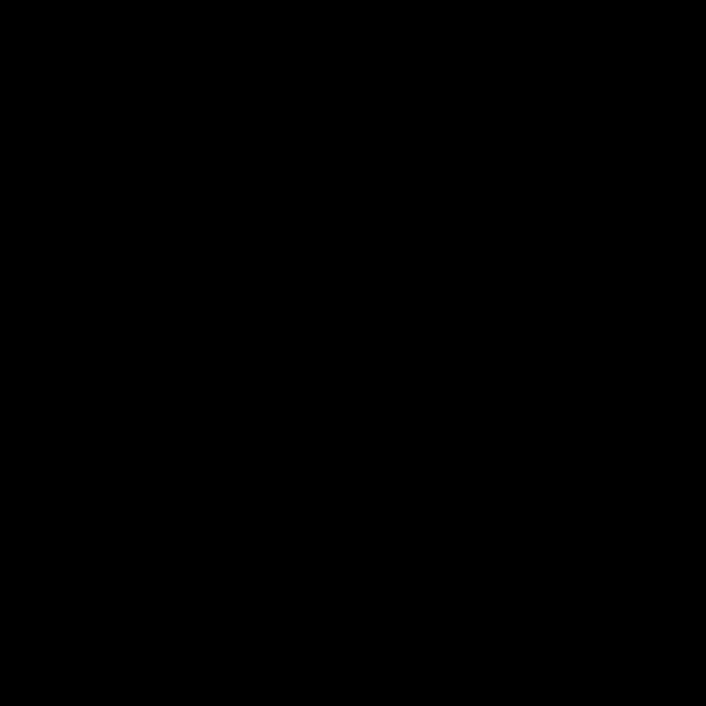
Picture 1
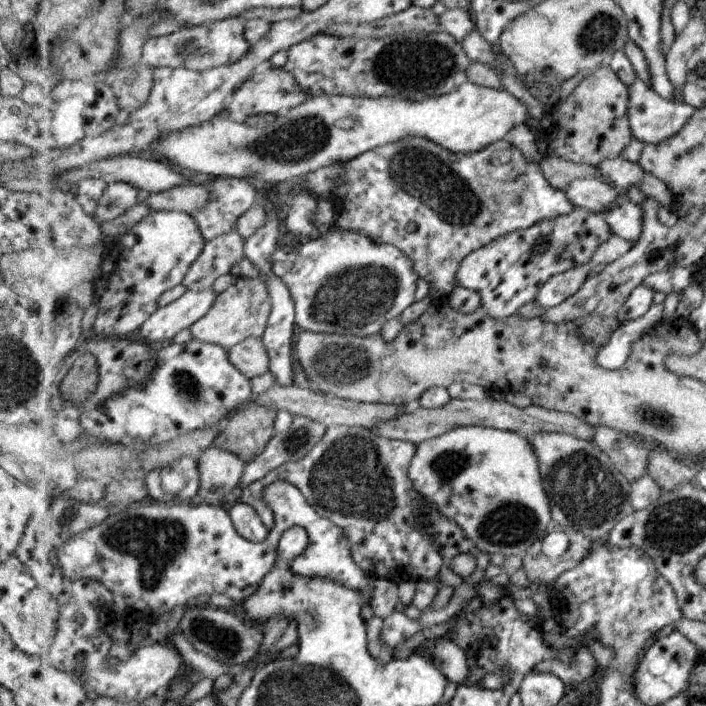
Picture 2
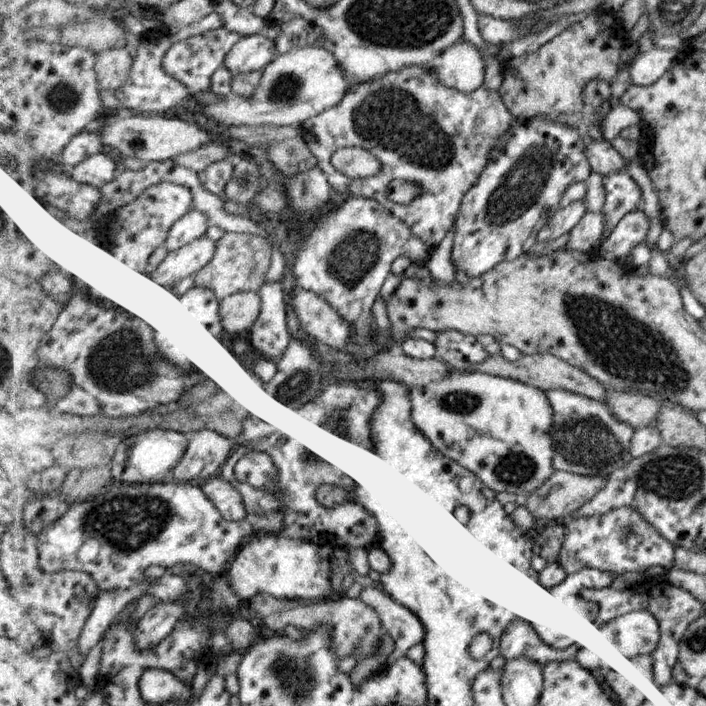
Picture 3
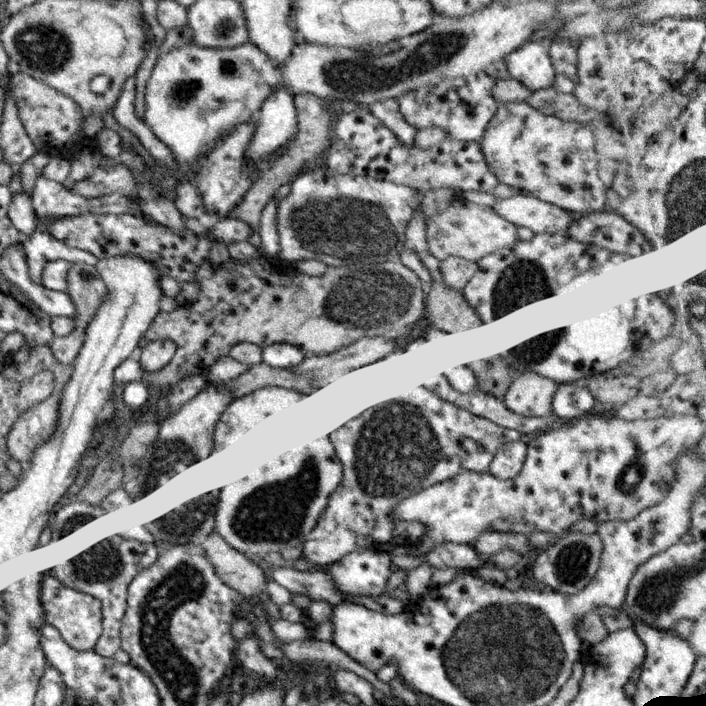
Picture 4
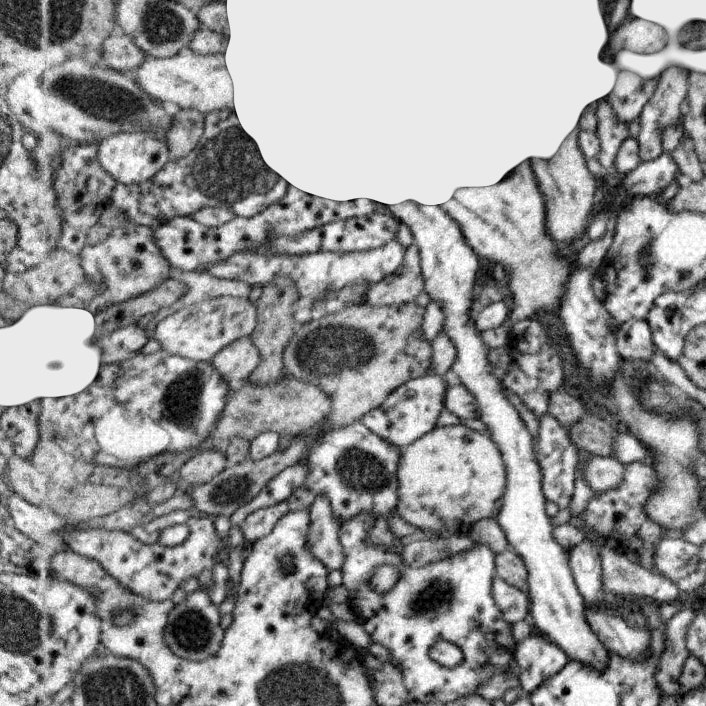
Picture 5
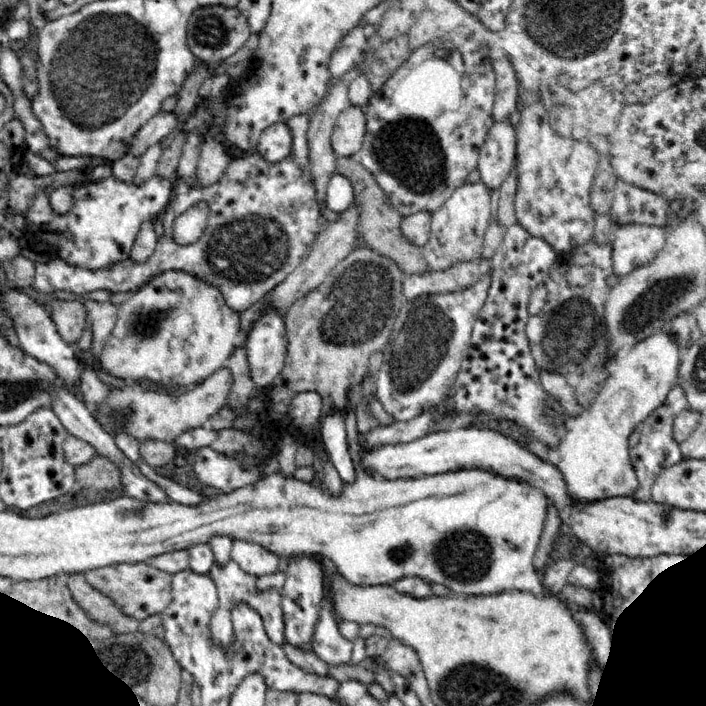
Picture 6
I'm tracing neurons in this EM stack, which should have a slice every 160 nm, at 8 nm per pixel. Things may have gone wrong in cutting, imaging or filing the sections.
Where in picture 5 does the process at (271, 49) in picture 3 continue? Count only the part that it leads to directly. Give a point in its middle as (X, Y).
(207, 83)

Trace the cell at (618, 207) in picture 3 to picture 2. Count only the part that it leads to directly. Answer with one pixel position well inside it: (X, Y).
(627, 221)

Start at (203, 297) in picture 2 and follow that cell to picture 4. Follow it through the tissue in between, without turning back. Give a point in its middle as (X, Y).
(524, 211)

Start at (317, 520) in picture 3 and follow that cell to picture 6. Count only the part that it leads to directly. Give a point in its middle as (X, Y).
(263, 219)

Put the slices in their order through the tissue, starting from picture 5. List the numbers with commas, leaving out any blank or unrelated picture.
5, 6, 4, 2, 3

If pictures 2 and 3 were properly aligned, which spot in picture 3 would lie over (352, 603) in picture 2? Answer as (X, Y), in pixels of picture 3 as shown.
(333, 573)

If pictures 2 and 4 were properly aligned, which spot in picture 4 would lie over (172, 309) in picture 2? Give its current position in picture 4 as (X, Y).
(515, 205)

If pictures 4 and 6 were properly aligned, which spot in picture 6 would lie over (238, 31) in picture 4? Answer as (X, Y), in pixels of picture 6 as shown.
(548, 522)

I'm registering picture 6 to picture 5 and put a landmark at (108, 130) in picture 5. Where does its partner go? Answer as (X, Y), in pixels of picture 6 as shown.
(675, 261)

